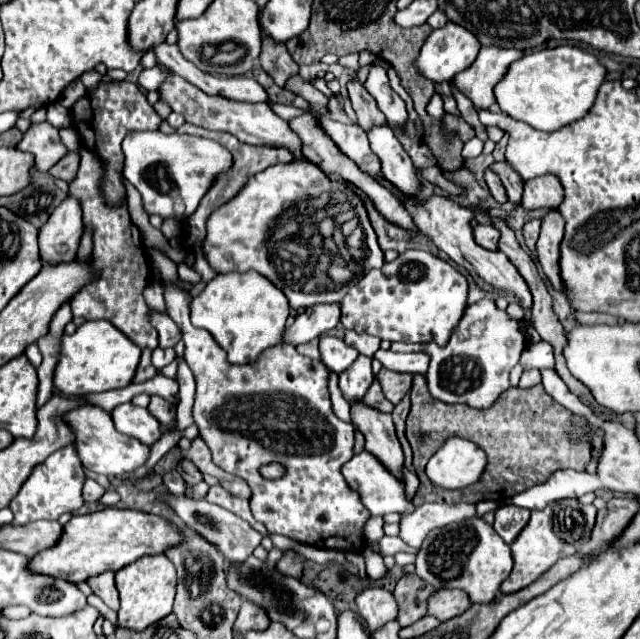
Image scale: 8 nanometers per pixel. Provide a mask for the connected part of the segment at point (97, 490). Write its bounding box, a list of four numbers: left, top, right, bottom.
[82,480,106,502]

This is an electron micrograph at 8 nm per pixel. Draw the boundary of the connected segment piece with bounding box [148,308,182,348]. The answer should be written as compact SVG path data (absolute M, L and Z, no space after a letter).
M150 308L148 312L150 324L158 330L158 338L160 338L160 348L168 348L168 346L176 346L176 342L182 338L178 326L168 318L168 314L158 312L154 308Z

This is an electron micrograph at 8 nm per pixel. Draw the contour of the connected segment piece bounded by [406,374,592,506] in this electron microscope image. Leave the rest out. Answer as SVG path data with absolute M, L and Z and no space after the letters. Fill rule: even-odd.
M416 374L412 382L412 390L410 390L410 400L412 400L412 408L406 420L406 438L414 452L416 474L422 480L414 496L416 506L424 502L458 504L460 500L472 502L472 504L480 500L502 502L502 498L510 498L534 484L546 482L554 470L572 468L572 470L584 472L588 462L592 460L590 442L588 440L574 442L568 436L572 412L566 410L562 404L554 402L554 398L546 394L542 384L526 388L526 390L522 388L504 390L494 402L494 406L486 410L476 410L462 404L442 404L434 400L428 392L426 378L422 374ZM452 436L460 436L478 444L486 452L488 464L482 478L474 486L446 492L442 488L432 486L422 470L428 458L434 454L434 450L438 450L440 444ZM496 476L498 476L498 488L496 488Z

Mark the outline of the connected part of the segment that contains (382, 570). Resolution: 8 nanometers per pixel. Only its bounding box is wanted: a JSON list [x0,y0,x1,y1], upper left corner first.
[362,546,388,580]

